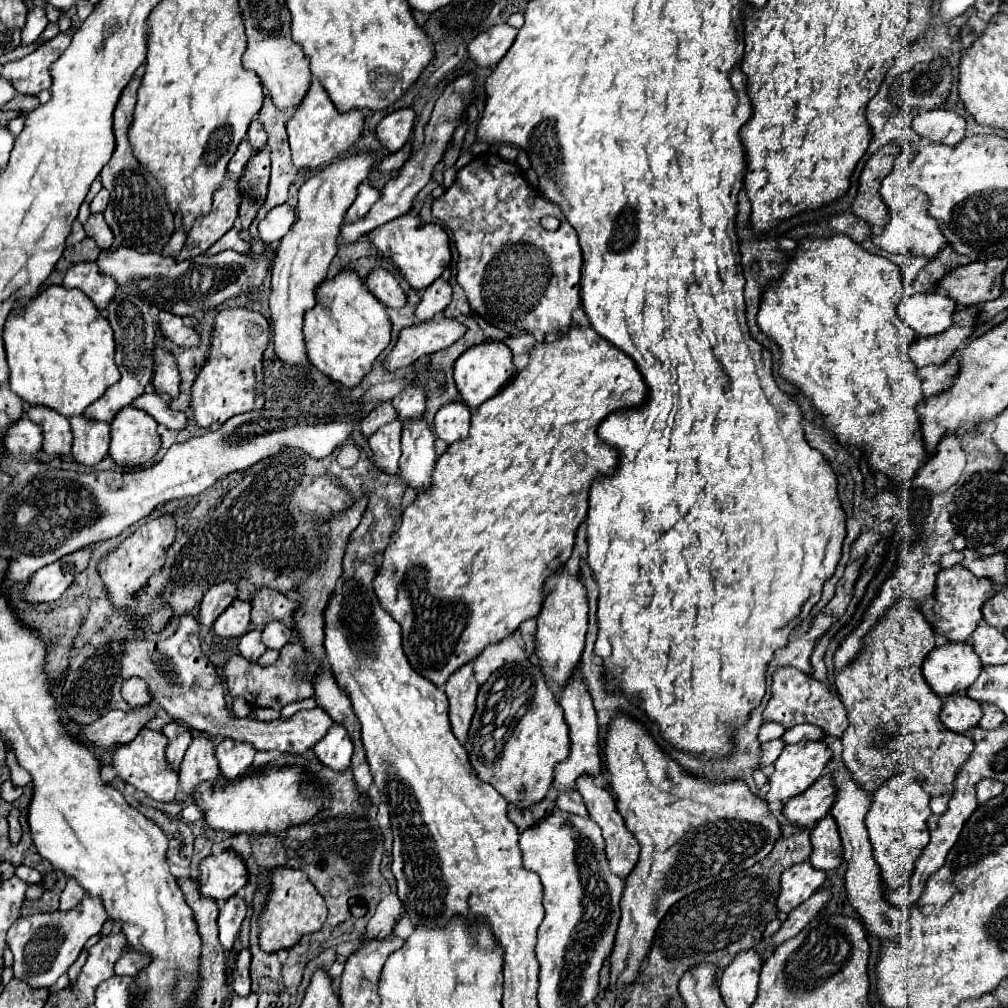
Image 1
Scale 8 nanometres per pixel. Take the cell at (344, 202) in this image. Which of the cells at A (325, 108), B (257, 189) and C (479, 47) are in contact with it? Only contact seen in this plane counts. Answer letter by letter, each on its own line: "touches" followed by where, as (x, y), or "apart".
A: touches (329, 162)
B: apart
C: apart

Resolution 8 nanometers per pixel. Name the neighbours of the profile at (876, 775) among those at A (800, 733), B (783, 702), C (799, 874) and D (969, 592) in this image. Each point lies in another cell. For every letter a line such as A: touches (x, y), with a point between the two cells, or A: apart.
A: apart
B: touches (845, 711)
C: apart
D: touches (934, 632)

